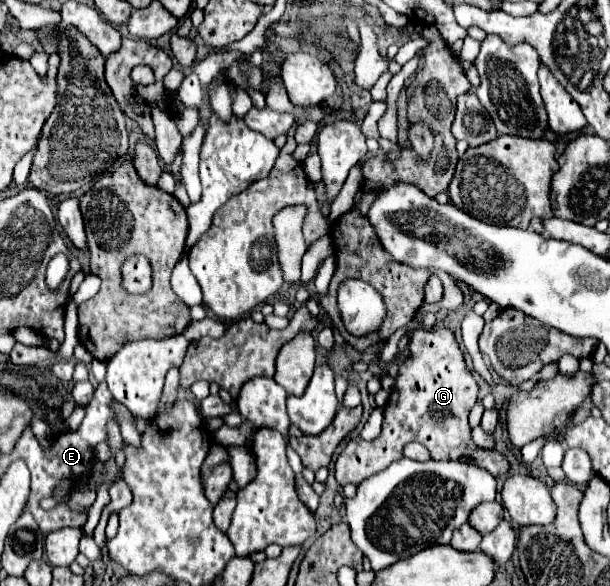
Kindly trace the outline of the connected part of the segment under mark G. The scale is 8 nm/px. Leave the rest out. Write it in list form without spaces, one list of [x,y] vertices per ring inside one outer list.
[[[416,330],[410,336],[408,358],[400,364],[400,376],[384,408],[382,434],[370,442],[362,440],[362,444],[360,438],[352,438],[348,442],[334,468],[338,484],[360,484],[368,476],[382,472],[394,460],[402,458],[402,448],[408,442],[424,444],[434,460],[460,460],[478,464],[480,468],[490,470],[494,476],[506,474],[510,470],[510,462],[504,454],[478,448],[472,442],[468,414],[478,402],[478,390],[478,380],[466,368],[462,350],[458,348],[452,330]]]

